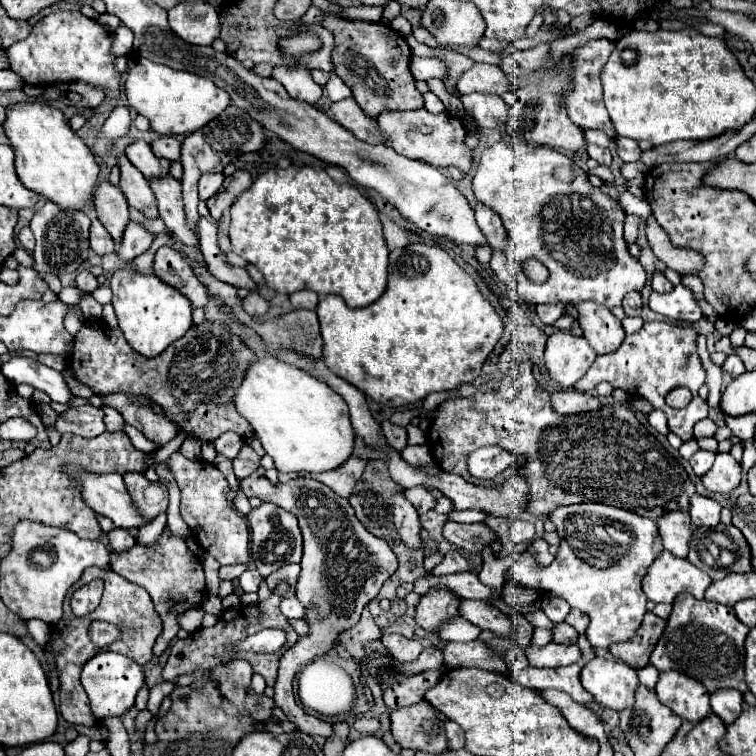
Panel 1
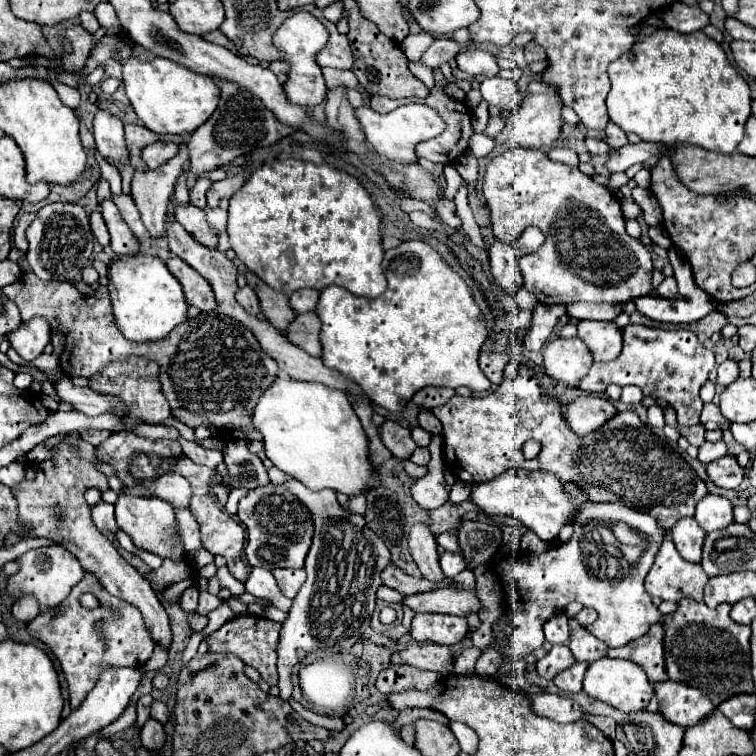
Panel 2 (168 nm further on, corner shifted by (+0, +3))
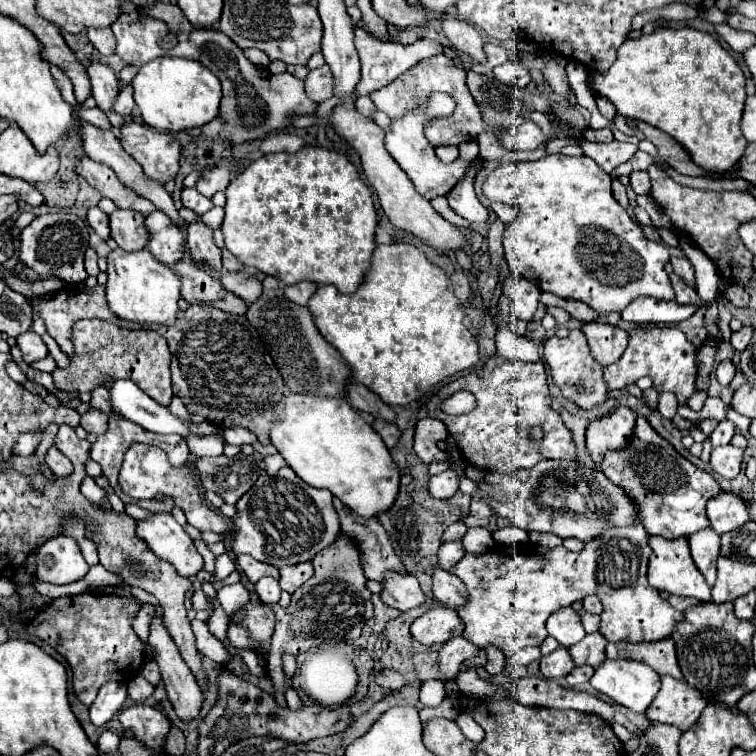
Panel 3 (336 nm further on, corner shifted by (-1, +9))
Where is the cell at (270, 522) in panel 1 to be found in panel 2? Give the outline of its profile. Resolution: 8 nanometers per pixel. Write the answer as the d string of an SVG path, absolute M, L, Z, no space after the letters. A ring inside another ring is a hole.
M281 485L257 487L239 501L237 519L247 527L245 555L253 567L303 567L313 537L313 523L307 509Z

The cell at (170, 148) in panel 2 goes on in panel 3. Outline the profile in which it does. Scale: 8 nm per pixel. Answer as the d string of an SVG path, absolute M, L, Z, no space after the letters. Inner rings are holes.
M124 117L124 125L120 127L118 141L128 155L142 167L144 175L160 185L168 183L176 177L180 169L180 143L172 137L172 133L150 129L148 125Z

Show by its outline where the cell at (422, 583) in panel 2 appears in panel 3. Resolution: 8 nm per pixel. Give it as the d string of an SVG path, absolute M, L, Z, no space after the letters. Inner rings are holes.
M334 499L334 509L340 517L342 533L356 537L356 545L360 545L362 569L368 579L382 581L388 571L406 571L378 519L362 519L340 499Z

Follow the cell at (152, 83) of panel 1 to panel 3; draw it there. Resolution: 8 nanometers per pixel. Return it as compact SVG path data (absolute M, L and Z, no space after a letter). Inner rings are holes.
M160 57L140 67L138 75L132 81L134 87L134 101L140 109L140 115L146 125L158 131L186 131L194 127L202 127L210 123L222 99L220 79L212 75L206 67L202 67L194 59L178 59L178 57Z

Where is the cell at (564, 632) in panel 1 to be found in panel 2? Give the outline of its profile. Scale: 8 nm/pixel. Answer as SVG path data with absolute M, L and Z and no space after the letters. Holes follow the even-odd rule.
M579 627L571 631L571 639L569 639L569 649L575 655L577 661L587 661L593 663L601 657L607 655L607 645L599 639L595 639L587 629Z

